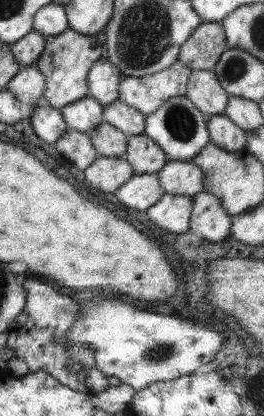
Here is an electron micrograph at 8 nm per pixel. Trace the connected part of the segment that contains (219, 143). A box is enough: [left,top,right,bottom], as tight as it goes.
[206,115,245,152]

